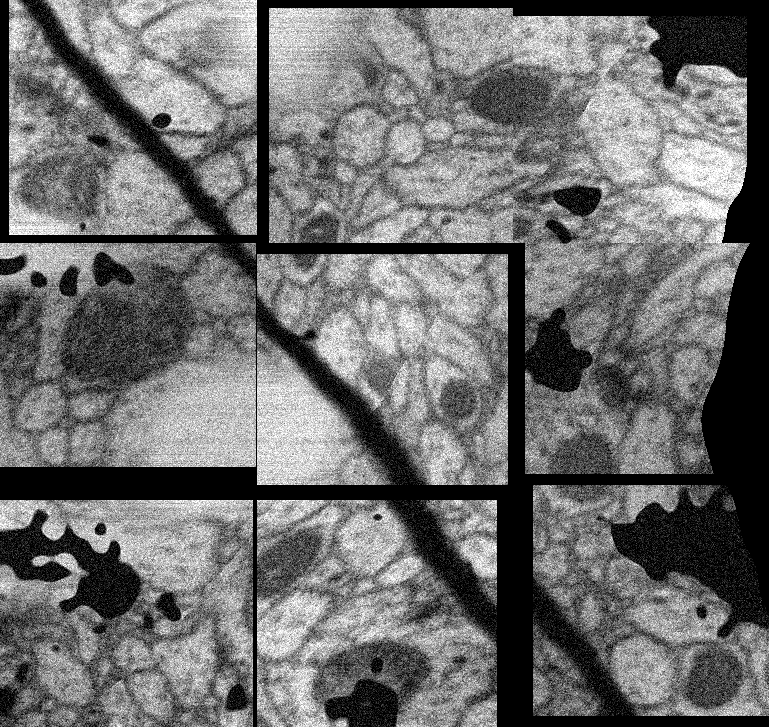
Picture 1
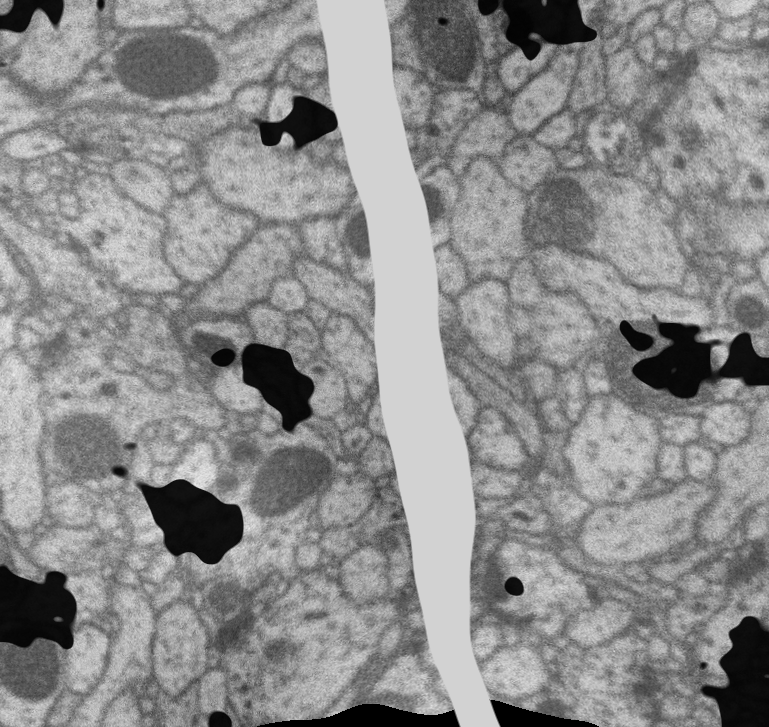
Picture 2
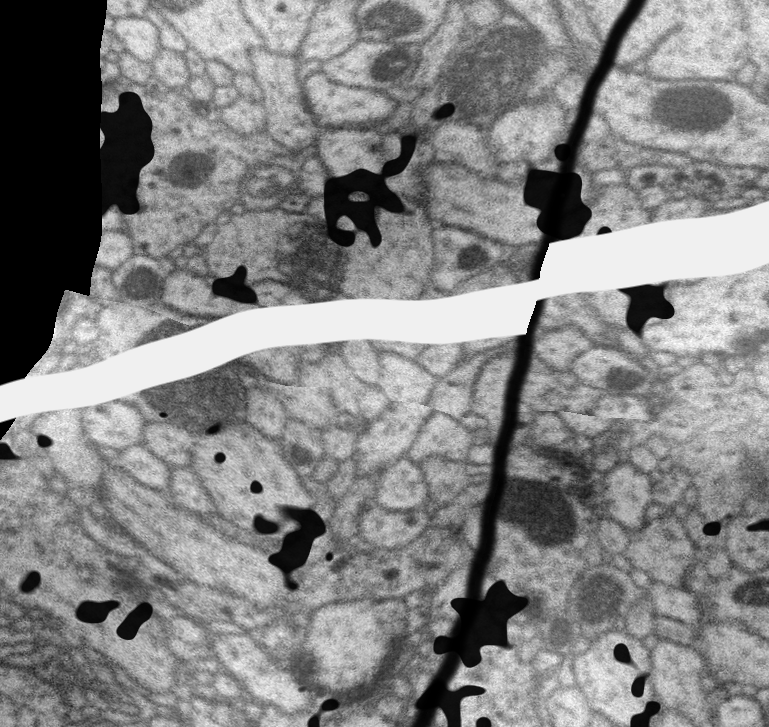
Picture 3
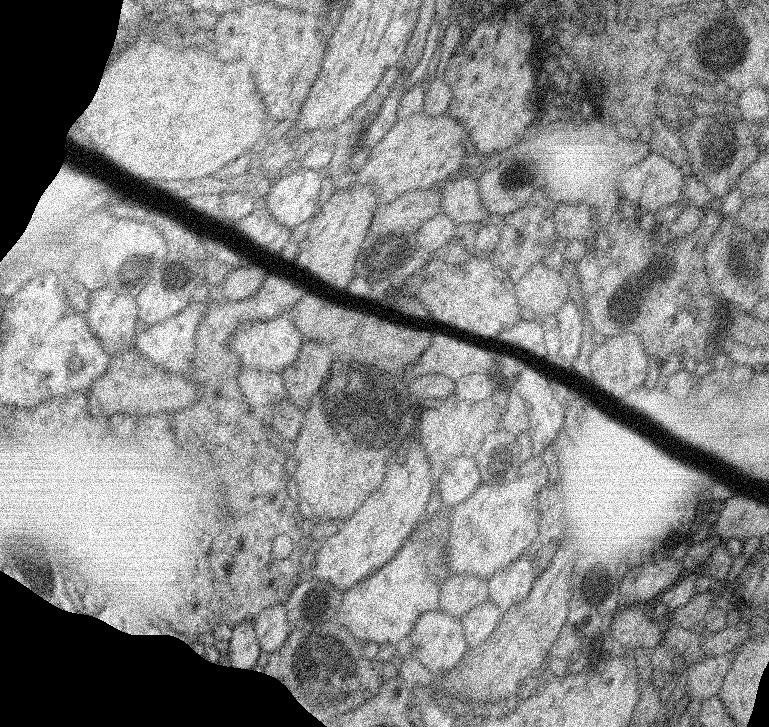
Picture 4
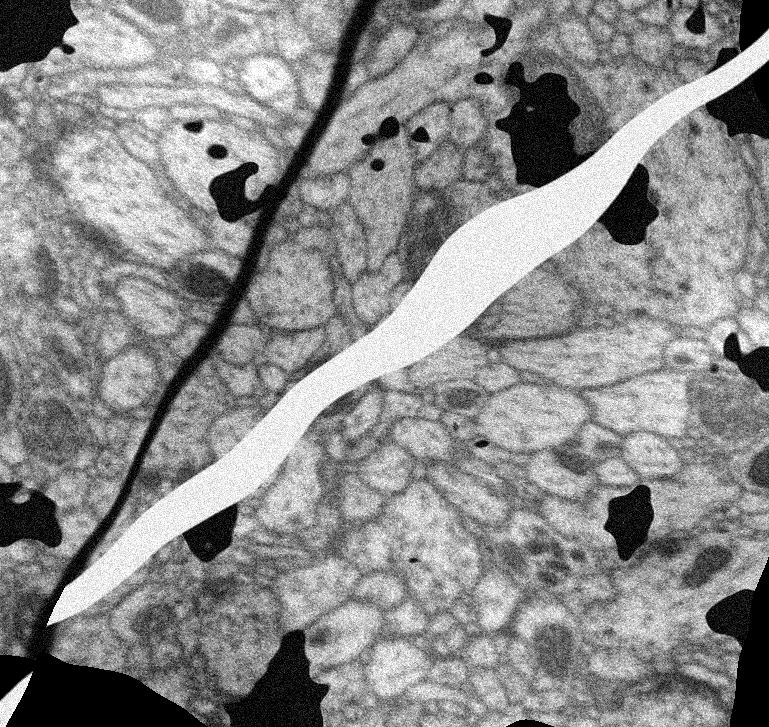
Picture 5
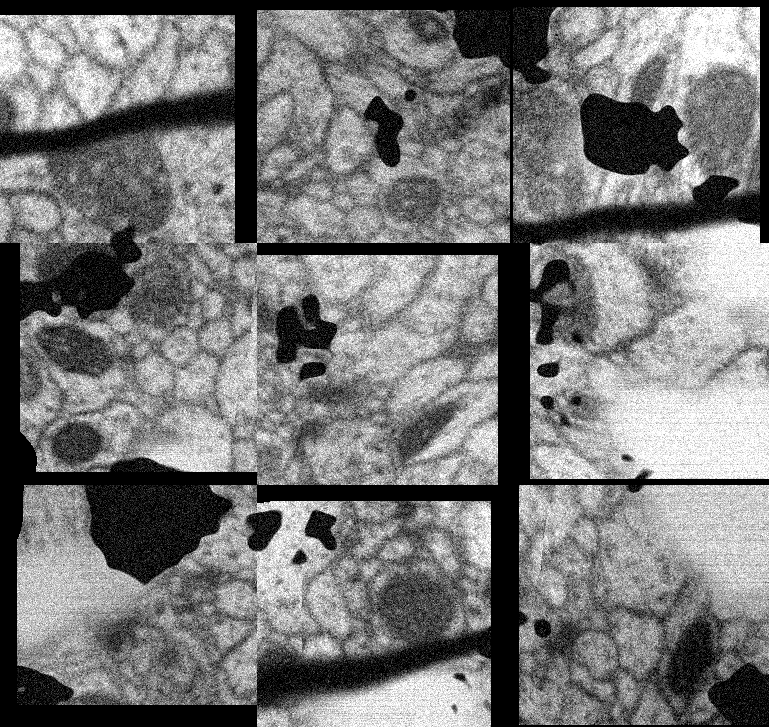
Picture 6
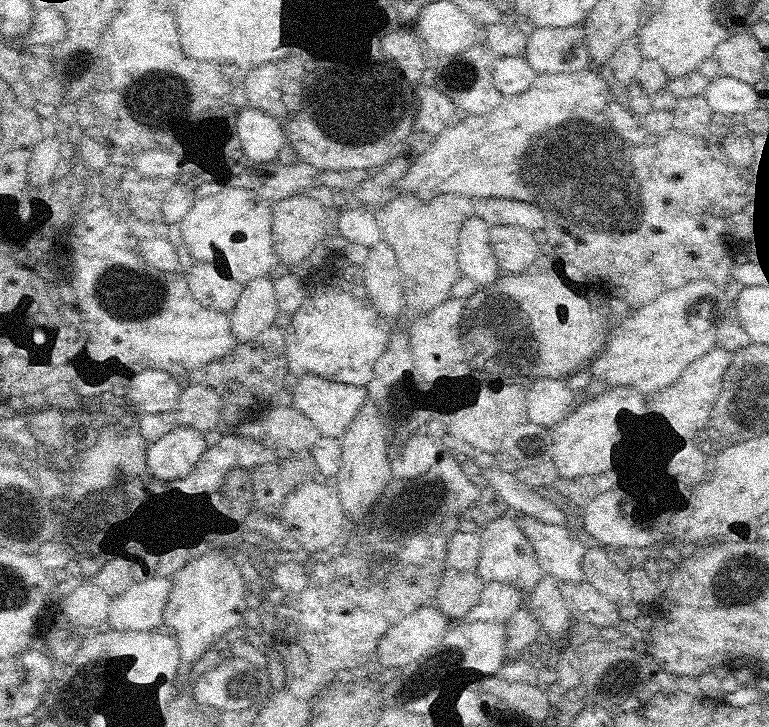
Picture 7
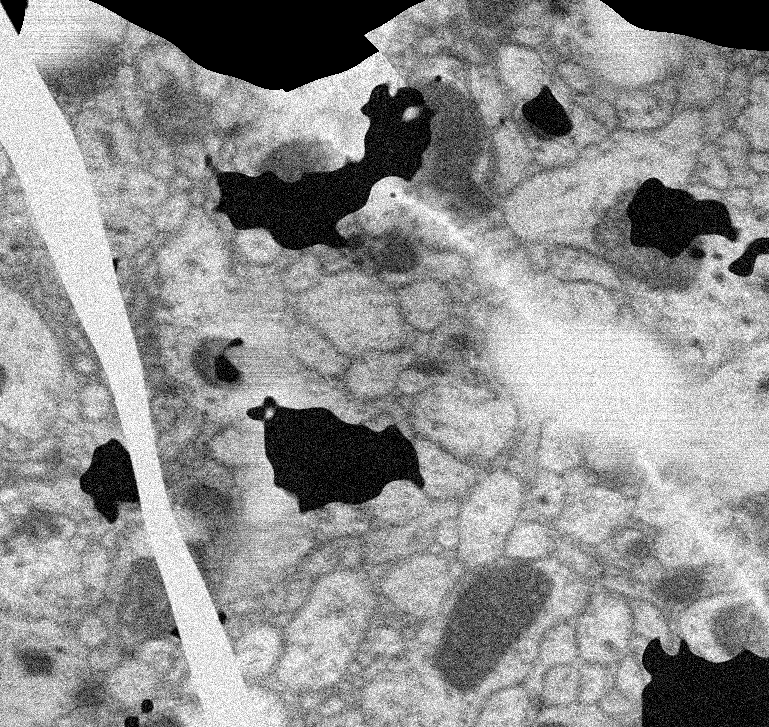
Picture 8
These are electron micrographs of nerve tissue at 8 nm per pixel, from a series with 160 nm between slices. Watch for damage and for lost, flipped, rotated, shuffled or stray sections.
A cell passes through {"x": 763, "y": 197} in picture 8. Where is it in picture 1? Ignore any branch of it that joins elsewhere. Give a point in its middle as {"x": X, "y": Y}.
{"x": 14, "y": 32}

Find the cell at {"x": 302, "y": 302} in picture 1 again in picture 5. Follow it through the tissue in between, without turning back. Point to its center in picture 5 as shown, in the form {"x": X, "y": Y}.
{"x": 352, "y": 245}

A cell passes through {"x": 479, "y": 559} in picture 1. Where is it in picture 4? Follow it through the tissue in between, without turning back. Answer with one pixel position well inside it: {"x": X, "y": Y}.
{"x": 652, "y": 184}

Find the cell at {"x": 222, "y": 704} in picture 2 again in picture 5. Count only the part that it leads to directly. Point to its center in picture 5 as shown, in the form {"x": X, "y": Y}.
{"x": 150, "y": 614}

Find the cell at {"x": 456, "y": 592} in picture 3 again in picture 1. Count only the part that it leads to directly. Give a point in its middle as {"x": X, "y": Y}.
{"x": 279, "y": 631}

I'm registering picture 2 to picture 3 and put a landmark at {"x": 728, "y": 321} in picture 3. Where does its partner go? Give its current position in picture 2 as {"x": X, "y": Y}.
{"x": 127, "y": 247}

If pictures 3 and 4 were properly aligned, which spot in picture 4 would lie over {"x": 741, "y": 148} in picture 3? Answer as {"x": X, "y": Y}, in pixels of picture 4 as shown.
{"x": 395, "y": 20}

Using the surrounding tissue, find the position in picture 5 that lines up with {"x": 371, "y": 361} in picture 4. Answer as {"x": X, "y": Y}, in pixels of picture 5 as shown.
{"x": 399, "y": 231}

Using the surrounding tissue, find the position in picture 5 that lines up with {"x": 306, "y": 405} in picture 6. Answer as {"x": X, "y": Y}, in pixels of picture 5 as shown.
{"x": 222, "y": 566}

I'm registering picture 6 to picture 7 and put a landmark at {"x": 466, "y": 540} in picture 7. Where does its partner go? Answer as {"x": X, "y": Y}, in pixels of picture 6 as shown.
{"x": 263, "y": 37}

